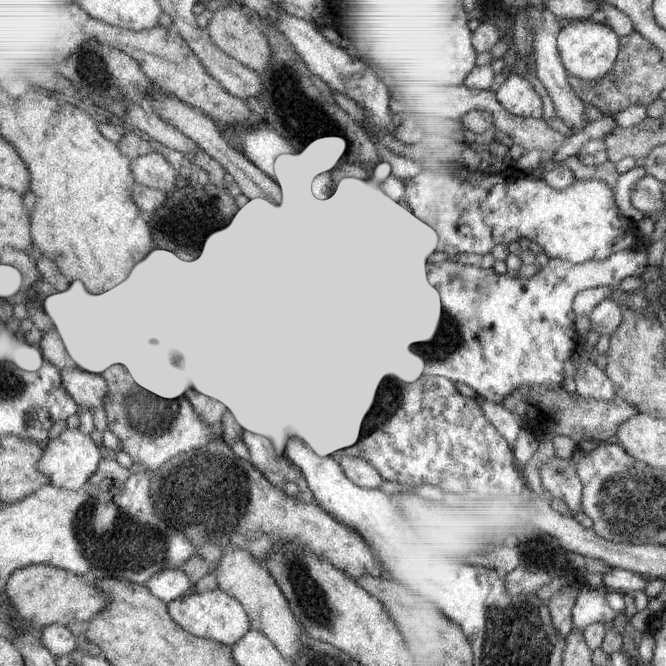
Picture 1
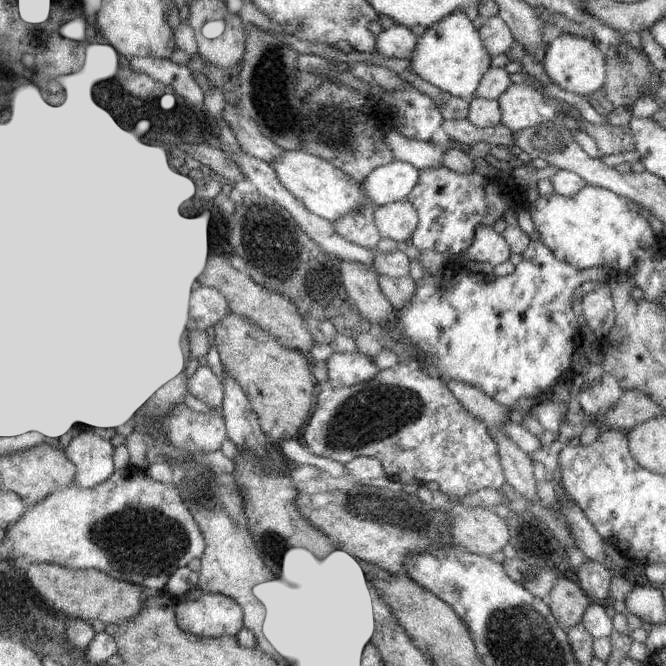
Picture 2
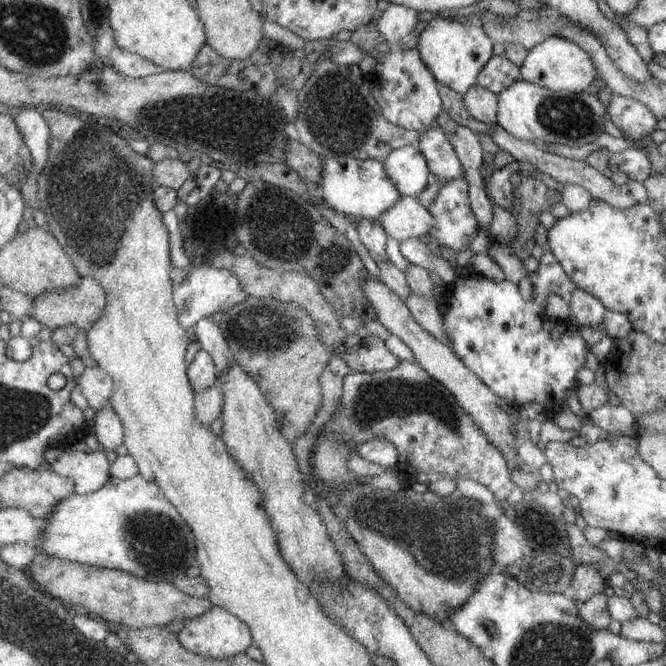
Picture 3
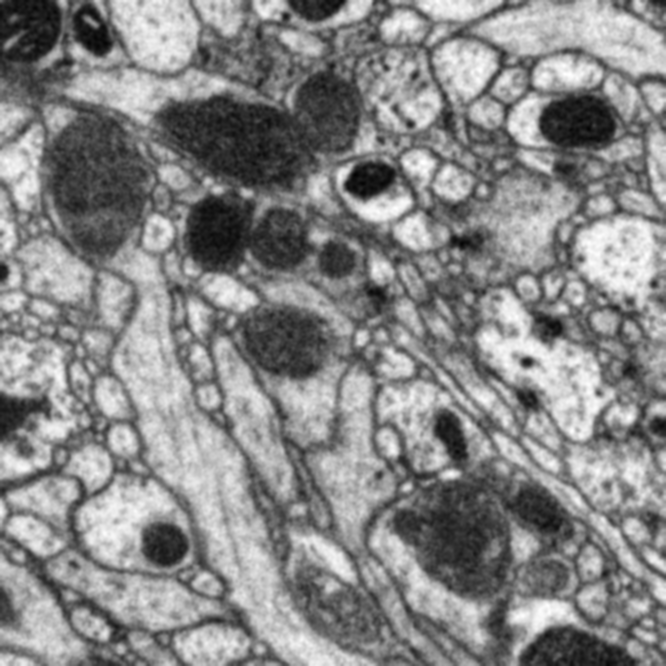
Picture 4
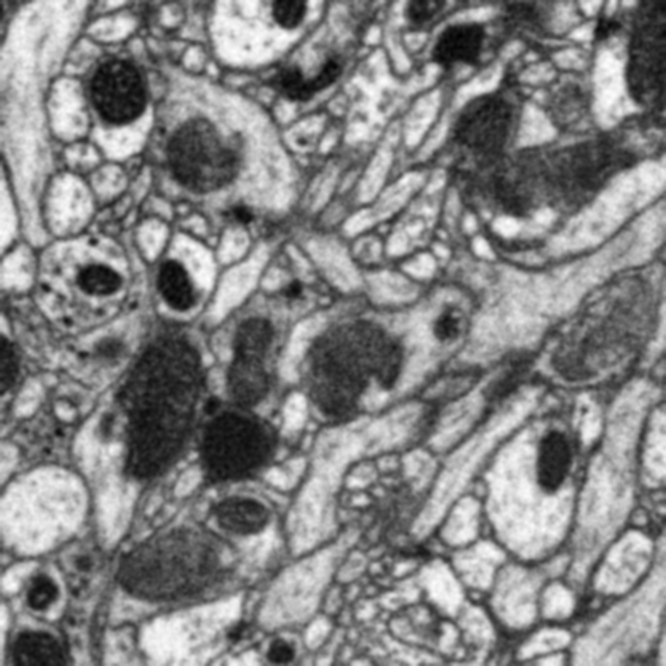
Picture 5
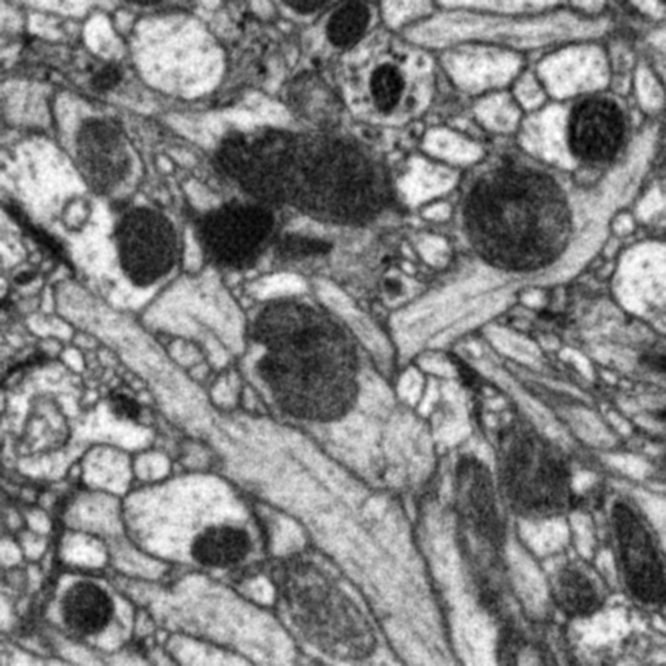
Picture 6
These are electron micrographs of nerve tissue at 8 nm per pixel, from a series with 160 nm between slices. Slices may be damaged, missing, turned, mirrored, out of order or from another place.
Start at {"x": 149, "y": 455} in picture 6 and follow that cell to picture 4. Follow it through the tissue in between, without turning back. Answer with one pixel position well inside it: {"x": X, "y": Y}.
{"x": 123, "y": 440}

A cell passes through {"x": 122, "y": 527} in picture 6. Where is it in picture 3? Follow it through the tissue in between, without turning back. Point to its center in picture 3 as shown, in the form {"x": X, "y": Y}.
{"x": 38, "y": 491}

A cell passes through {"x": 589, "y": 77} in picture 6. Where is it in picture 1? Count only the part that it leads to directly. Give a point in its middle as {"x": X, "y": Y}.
{"x": 590, "y": 50}

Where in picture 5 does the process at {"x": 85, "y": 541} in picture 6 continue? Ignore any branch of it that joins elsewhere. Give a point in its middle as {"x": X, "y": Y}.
{"x": 557, "y": 603}

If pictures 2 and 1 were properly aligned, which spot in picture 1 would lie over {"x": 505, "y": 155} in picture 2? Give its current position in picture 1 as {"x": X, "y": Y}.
{"x": 506, "y": 155}

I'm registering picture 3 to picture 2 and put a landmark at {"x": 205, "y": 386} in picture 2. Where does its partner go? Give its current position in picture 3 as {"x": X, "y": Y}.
{"x": 199, "y": 380}

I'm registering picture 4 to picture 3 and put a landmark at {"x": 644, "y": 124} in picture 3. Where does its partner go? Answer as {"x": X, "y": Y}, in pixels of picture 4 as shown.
{"x": 653, "y": 125}

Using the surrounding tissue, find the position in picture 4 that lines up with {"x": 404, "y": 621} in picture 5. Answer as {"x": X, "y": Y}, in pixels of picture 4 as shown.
{"x": 43, "y": 393}

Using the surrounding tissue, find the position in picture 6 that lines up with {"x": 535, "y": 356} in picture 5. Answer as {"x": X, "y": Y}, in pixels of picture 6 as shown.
{"x": 301, "y": 530}

